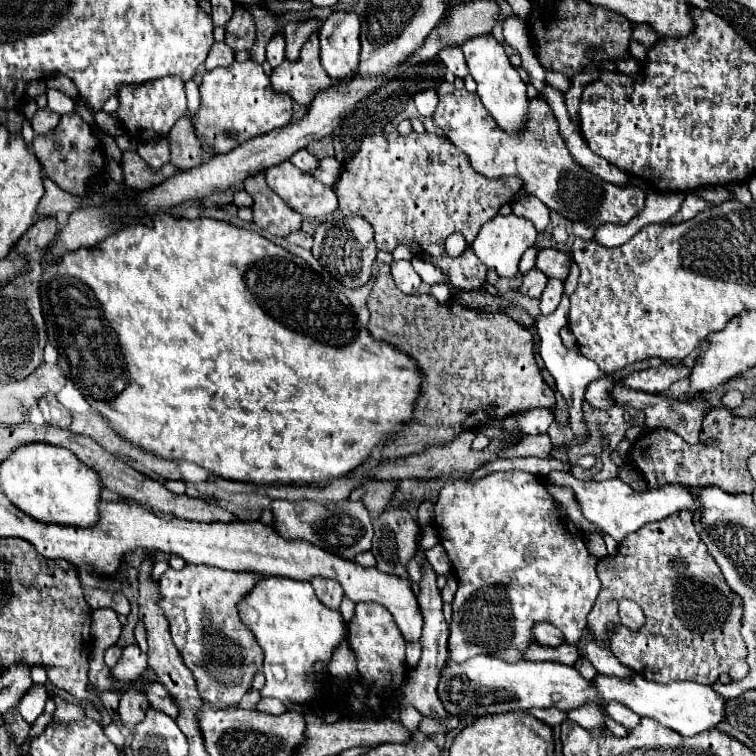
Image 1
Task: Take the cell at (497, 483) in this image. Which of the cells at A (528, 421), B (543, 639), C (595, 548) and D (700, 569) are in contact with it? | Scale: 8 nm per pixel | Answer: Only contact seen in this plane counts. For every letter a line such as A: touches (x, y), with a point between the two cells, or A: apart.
A: apart
B: touches (549, 623)
C: touches (587, 548)
D: touches (597, 594)

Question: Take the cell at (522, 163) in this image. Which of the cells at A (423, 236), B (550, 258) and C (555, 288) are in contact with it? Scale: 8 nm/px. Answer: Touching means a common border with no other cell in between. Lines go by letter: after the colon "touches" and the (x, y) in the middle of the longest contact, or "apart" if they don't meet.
A: touches (479, 172)
B: apart
C: apart

